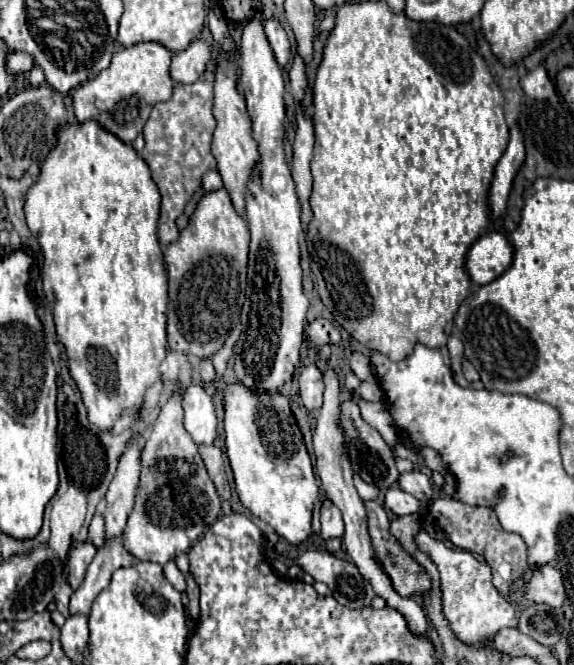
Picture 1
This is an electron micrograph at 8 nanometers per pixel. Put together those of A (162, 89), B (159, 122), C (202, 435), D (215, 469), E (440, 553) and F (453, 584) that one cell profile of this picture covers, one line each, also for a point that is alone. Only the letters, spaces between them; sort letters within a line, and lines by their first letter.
A
B
C
D
E F

